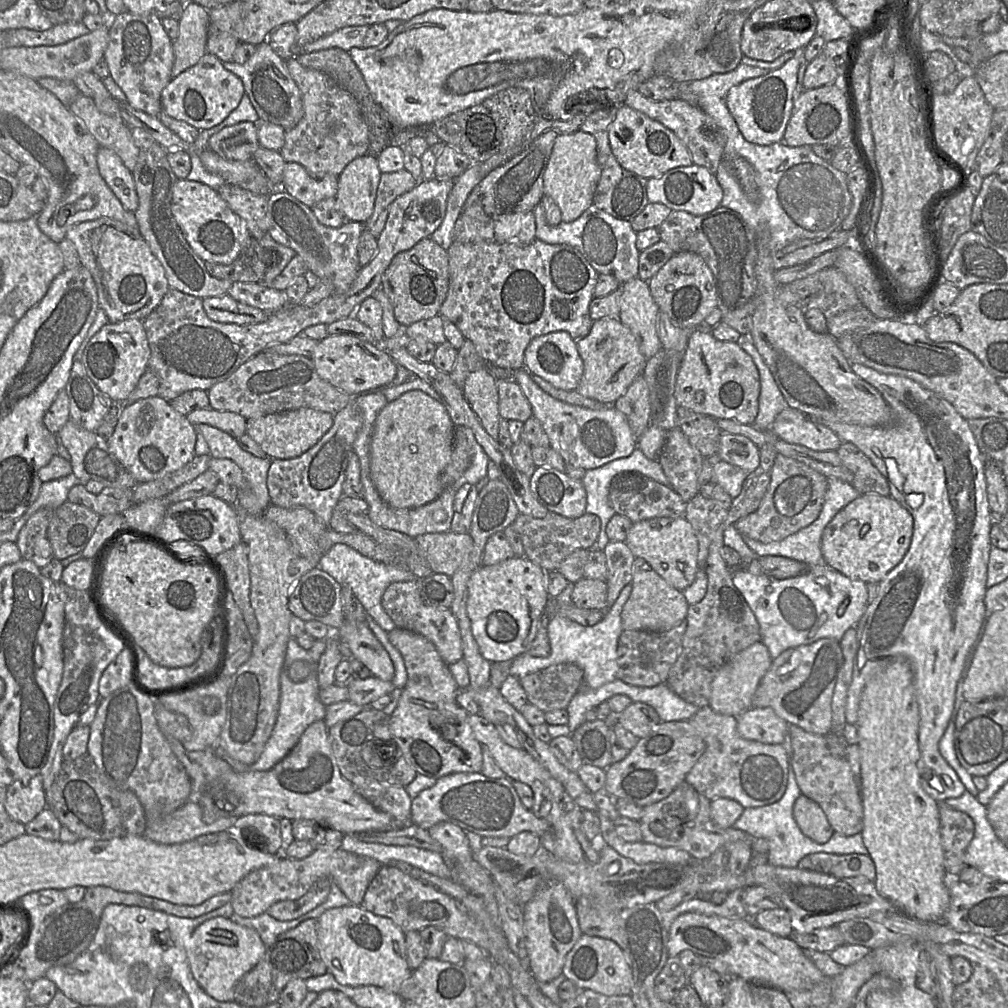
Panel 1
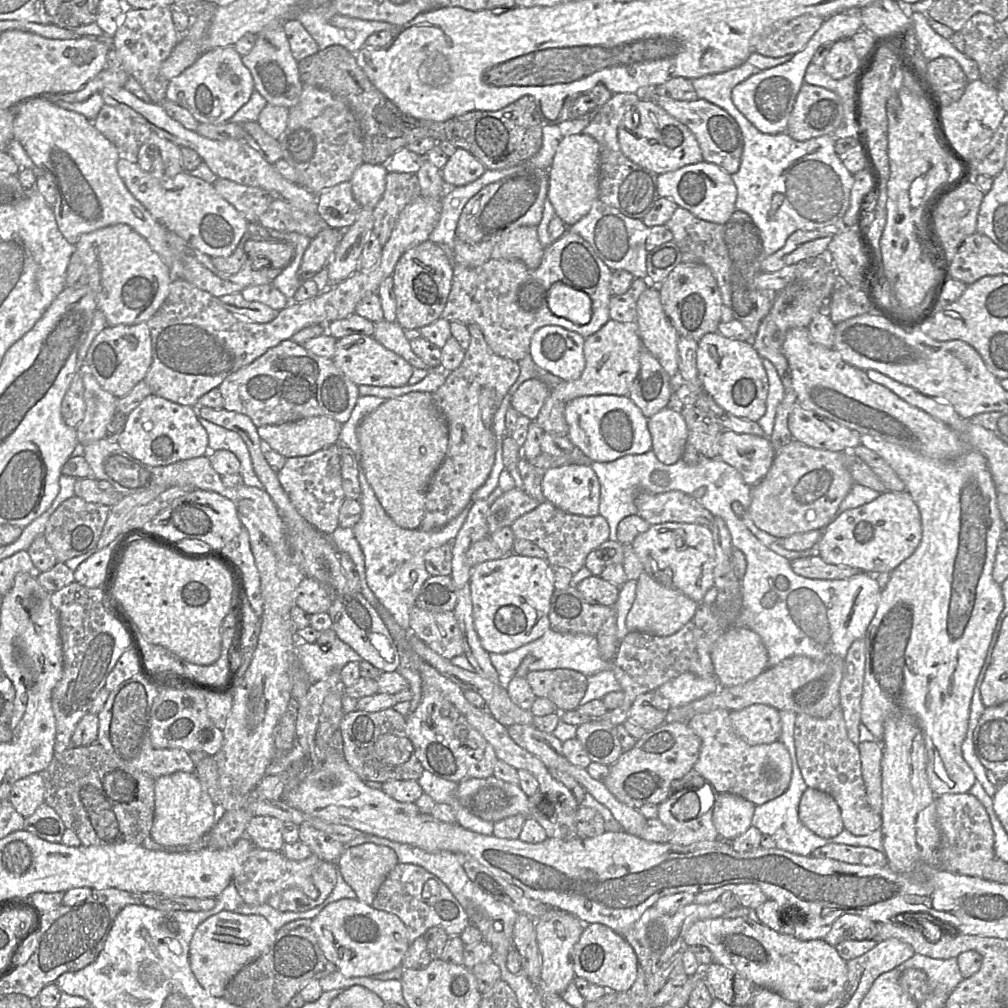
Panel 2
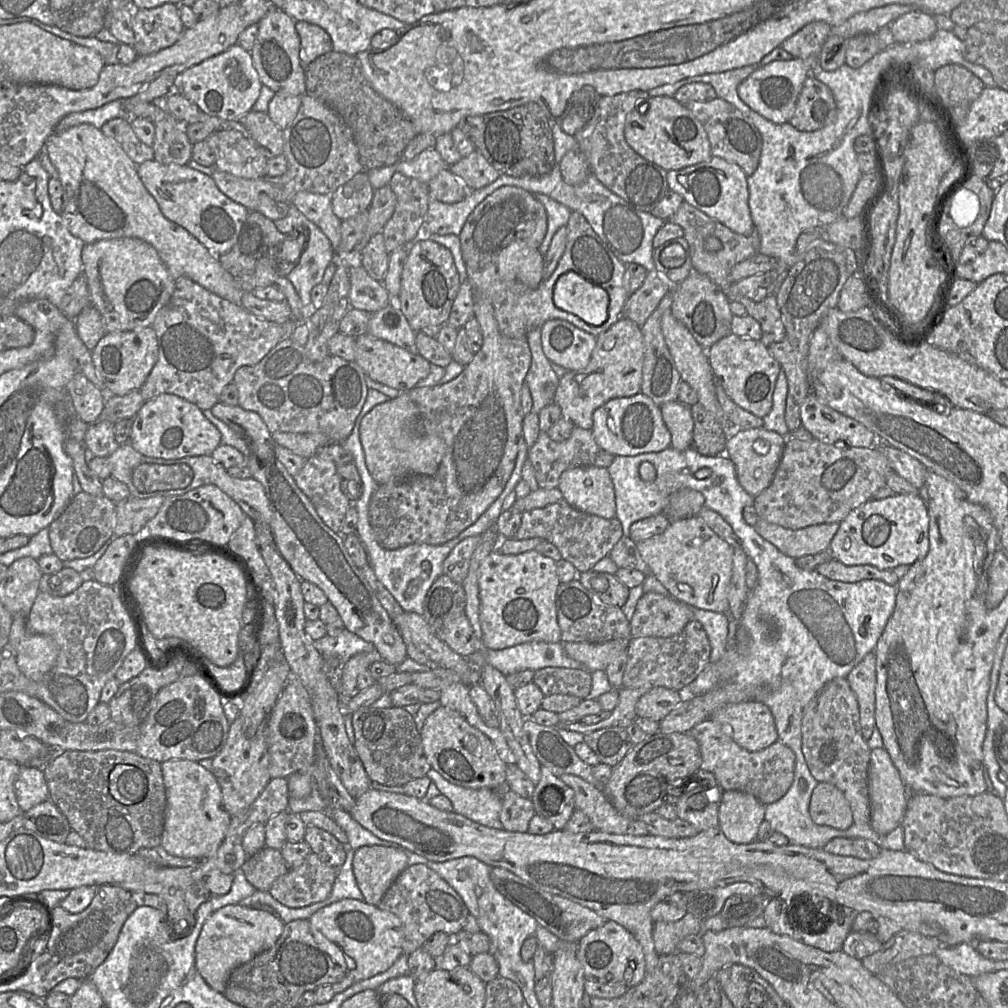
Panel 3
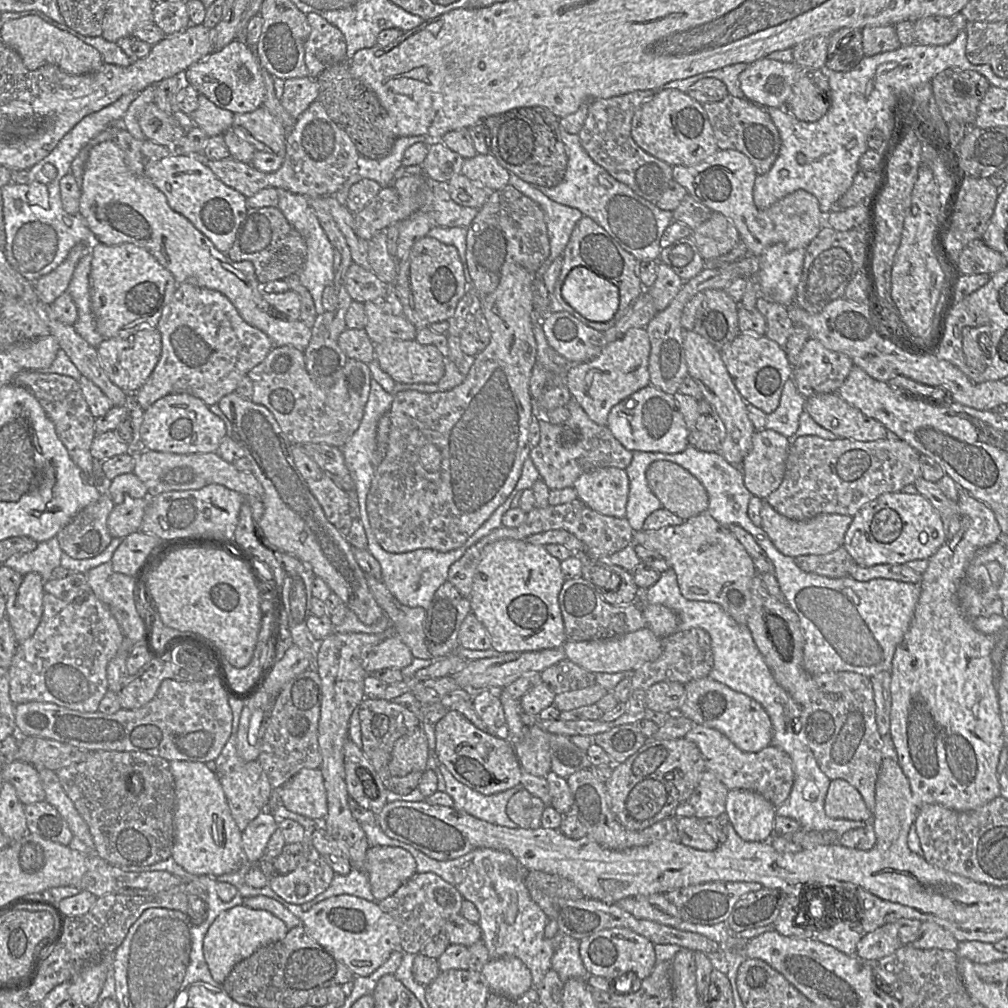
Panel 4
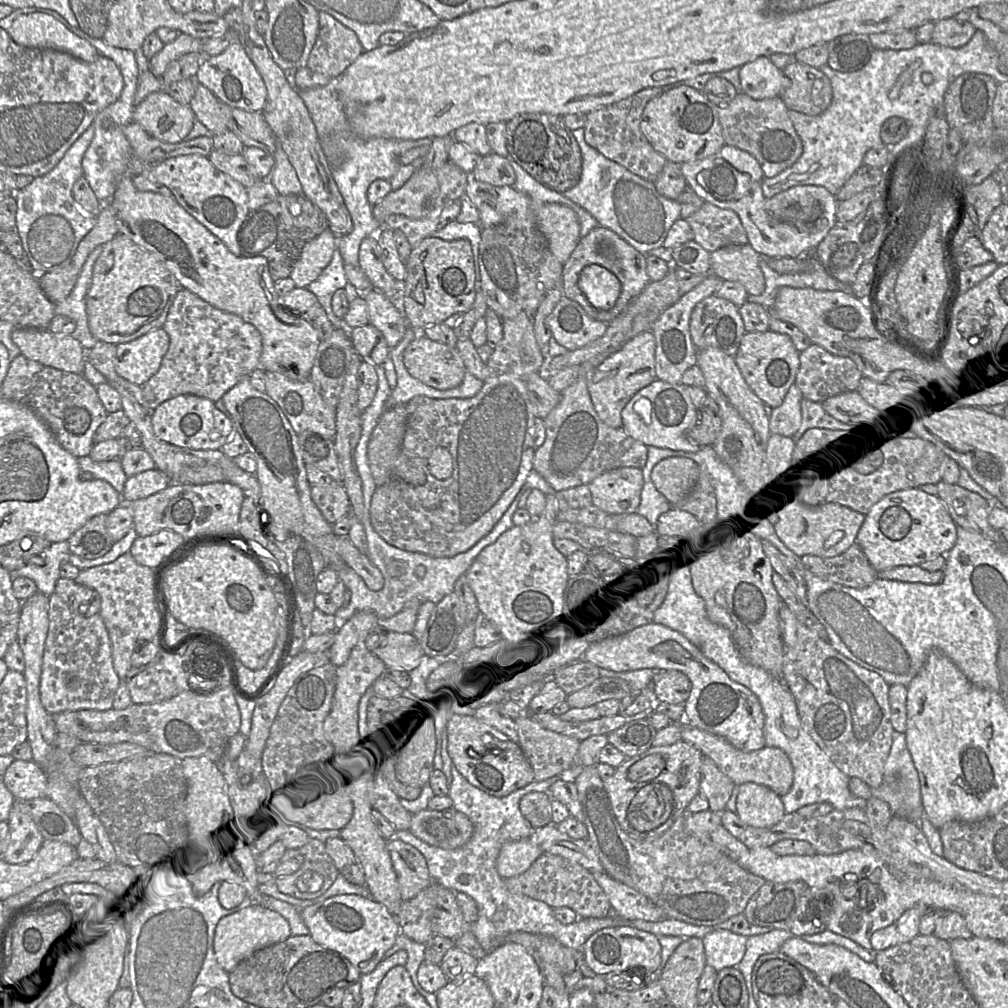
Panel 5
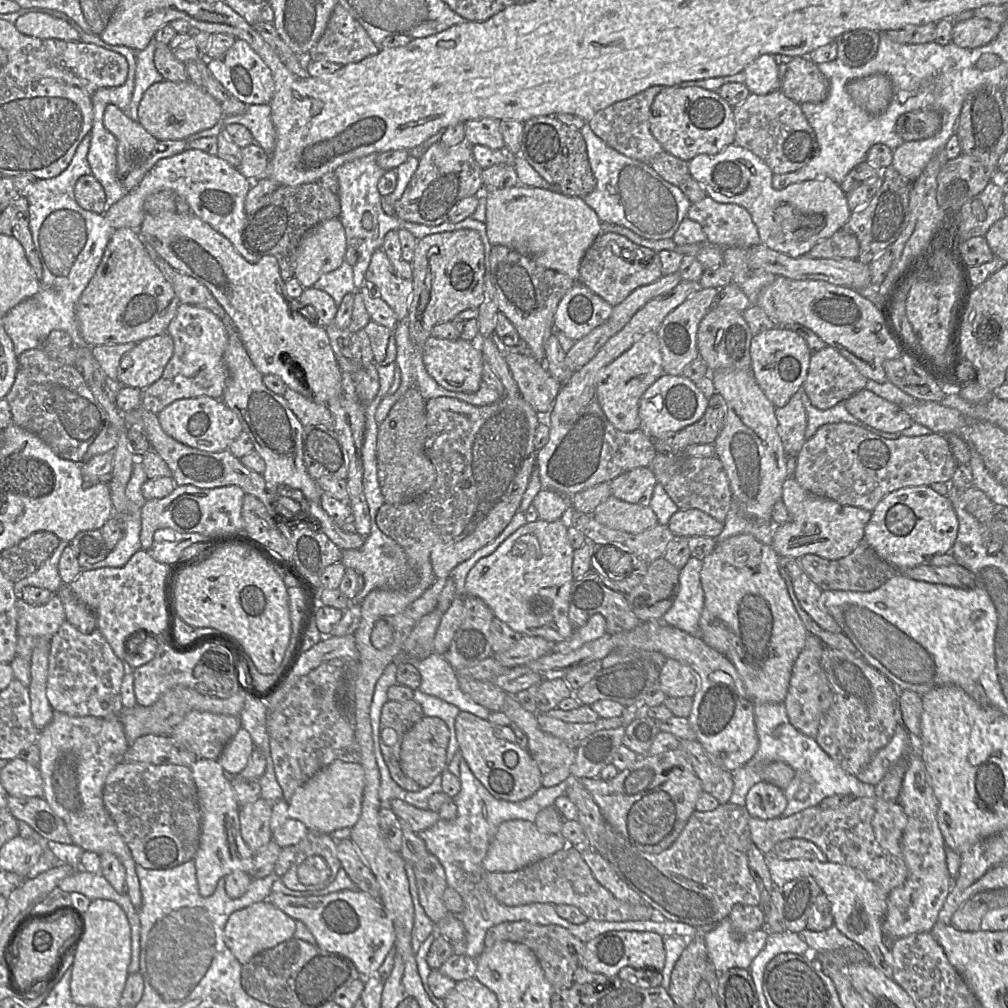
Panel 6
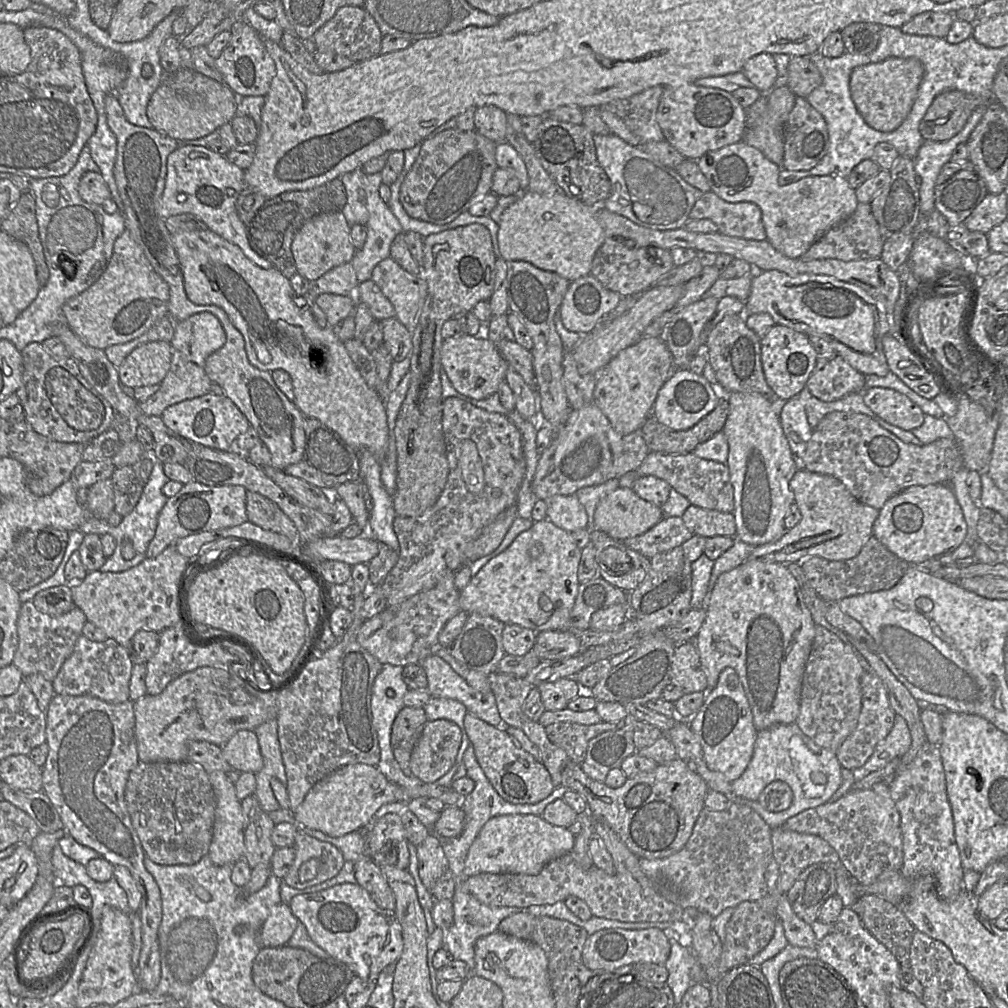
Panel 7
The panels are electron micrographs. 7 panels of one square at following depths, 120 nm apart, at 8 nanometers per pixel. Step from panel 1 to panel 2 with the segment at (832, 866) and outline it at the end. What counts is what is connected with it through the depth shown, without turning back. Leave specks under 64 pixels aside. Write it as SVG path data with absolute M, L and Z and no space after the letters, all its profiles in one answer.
M827 844L815 849L810 856L865 866L882 866L886 864L886 856L883 852L870 847L854 847L845 844Z

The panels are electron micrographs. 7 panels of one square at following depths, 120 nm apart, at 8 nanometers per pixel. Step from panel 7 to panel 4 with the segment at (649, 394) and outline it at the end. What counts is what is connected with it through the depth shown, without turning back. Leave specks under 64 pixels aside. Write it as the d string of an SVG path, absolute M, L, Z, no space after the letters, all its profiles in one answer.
M629 329L620 338L605 344L593 358L570 367L563 383L569 389L572 399L583 408L588 417L594 423L606 426L613 406L650 384L649 354L650 341L646 329Z

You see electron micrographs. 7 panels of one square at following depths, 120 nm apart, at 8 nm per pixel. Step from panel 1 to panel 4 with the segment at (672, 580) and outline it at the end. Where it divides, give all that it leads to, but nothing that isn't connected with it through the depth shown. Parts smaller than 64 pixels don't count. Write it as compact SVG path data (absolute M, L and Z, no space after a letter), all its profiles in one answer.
M703 512L676 526L633 531L633 542L655 550L665 558L669 568L675 571L680 592L686 599L717 603L738 623L747 624L753 608L750 584L758 572L751 556L727 526L715 520L707 512Z

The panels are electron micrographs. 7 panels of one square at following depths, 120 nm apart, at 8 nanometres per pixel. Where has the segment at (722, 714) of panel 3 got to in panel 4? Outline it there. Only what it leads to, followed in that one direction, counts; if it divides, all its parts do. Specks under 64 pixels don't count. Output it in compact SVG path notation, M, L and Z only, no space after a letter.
M708 676L685 685L685 695L678 712L695 724L720 731L744 752L758 752L772 741L772 724L764 708L754 699Z

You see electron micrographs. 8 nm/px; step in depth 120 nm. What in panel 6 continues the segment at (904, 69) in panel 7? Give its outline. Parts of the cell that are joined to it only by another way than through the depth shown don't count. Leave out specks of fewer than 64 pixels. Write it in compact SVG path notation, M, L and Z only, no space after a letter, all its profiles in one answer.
M880 73L851 80L847 91L853 101L871 116L882 115L893 98L890 78Z

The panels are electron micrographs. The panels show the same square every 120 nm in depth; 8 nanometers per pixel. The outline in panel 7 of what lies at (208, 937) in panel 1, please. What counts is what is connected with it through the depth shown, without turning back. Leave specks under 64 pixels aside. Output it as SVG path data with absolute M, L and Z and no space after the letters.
M280 903L271 909L268 918L259 932L259 944L262 948L282 947L292 937L298 924L287 904Z

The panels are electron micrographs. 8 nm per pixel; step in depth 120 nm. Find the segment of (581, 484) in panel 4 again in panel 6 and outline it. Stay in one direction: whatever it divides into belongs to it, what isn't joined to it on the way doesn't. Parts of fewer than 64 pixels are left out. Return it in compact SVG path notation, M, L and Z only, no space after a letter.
M638 467L610 481L610 494L622 501L648 506L657 479L648 467Z

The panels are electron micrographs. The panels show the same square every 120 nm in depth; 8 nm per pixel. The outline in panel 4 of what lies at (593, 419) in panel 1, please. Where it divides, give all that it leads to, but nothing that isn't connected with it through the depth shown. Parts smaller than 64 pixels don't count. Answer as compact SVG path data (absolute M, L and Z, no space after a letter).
M648 385L613 406L608 414L607 428L627 449L674 454L684 451L688 443L688 430L673 395Z

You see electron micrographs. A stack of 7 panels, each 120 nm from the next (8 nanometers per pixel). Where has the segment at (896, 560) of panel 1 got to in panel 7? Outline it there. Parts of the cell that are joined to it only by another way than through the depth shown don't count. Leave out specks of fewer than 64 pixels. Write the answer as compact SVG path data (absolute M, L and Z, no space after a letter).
M945 483L911 486L890 497L879 509L872 535L910 565L923 566L965 541L967 523L955 494Z

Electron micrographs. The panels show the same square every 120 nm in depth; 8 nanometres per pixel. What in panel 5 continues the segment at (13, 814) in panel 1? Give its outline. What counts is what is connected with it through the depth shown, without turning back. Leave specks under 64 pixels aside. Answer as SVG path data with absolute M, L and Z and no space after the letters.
M14 759L3 773L3 780L17 801L46 798L46 773L32 760Z

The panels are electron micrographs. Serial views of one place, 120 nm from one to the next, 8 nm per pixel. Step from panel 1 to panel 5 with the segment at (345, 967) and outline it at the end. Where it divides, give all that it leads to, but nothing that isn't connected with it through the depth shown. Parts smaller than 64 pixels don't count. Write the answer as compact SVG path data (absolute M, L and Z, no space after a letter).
M332 896L300 910L300 915L317 944L343 955L361 975L371 973L378 966L400 933L395 917L370 896Z

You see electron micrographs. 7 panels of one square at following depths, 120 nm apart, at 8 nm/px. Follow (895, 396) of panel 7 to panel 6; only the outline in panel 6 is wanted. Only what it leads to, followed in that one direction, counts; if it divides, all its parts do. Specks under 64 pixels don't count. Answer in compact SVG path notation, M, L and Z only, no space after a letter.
M863 389L844 403L847 411L863 423L885 432L901 432L914 421L897 404Z

